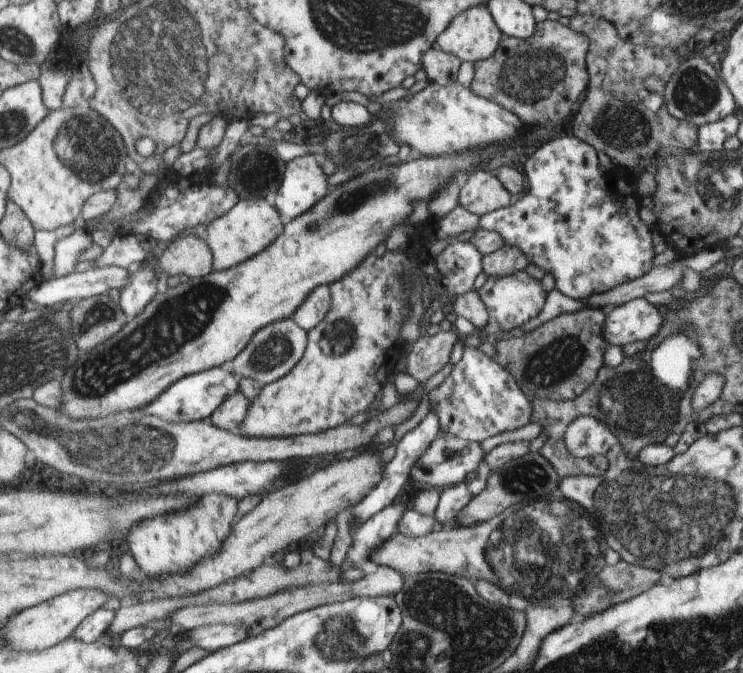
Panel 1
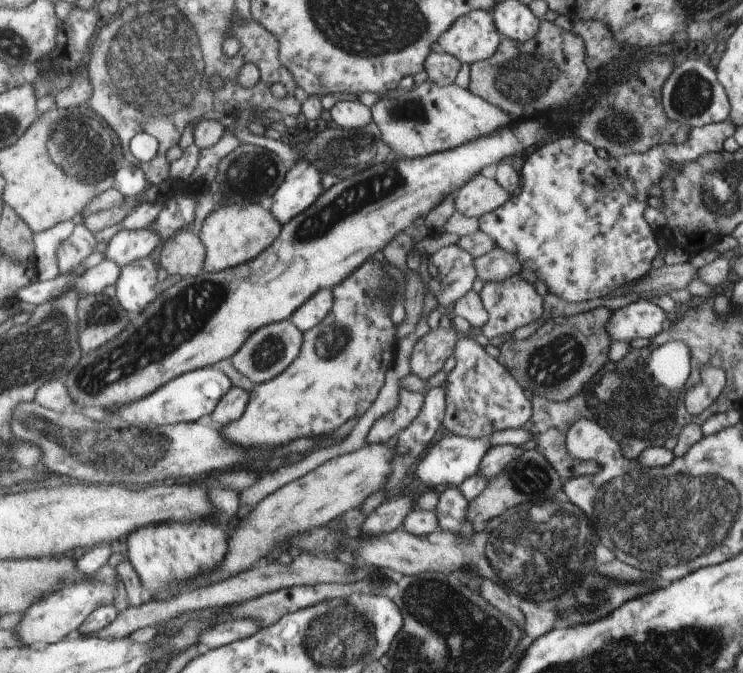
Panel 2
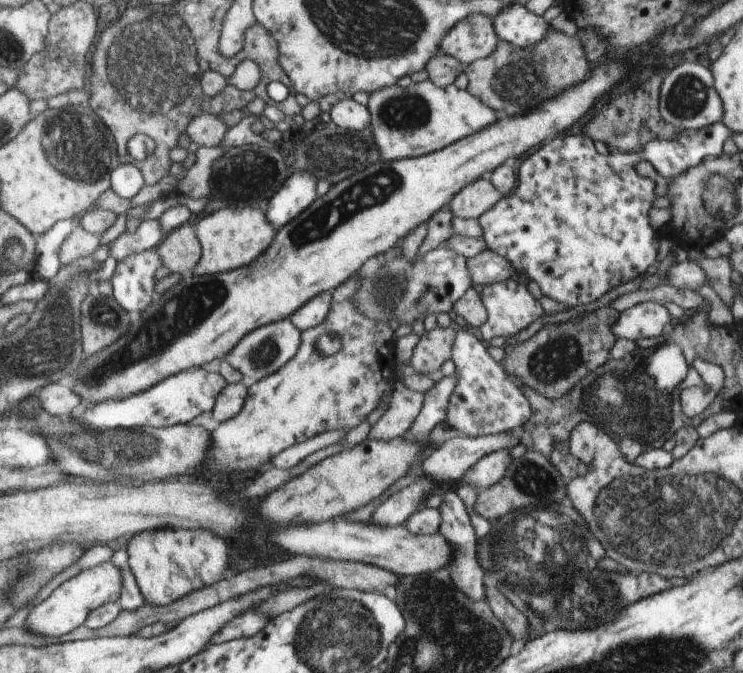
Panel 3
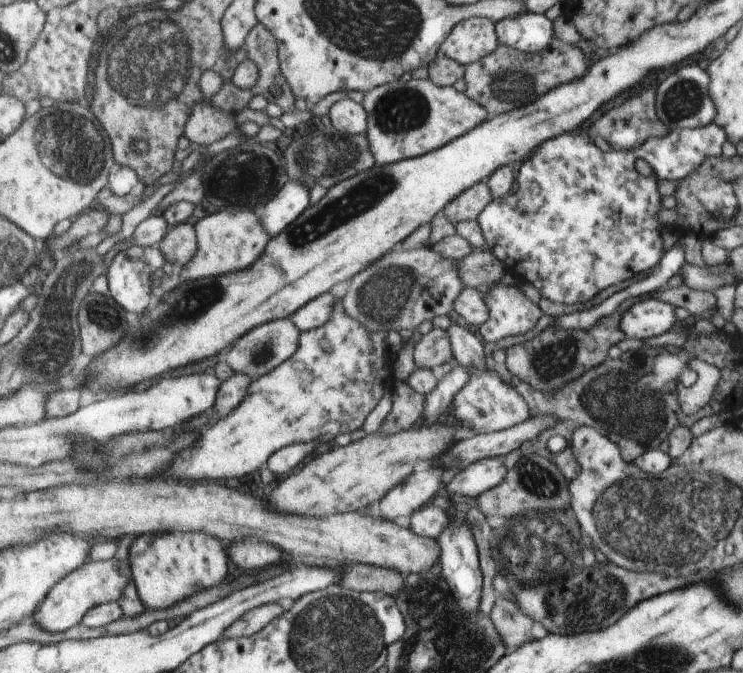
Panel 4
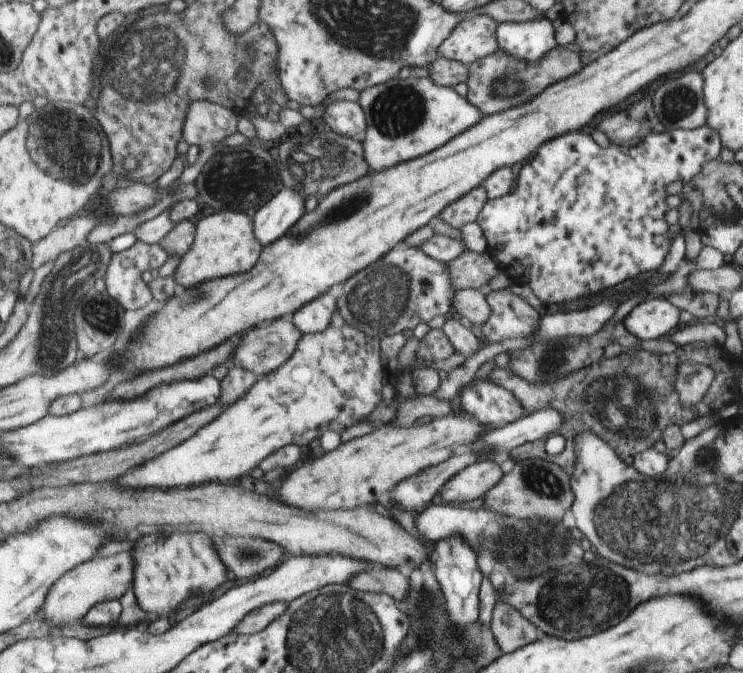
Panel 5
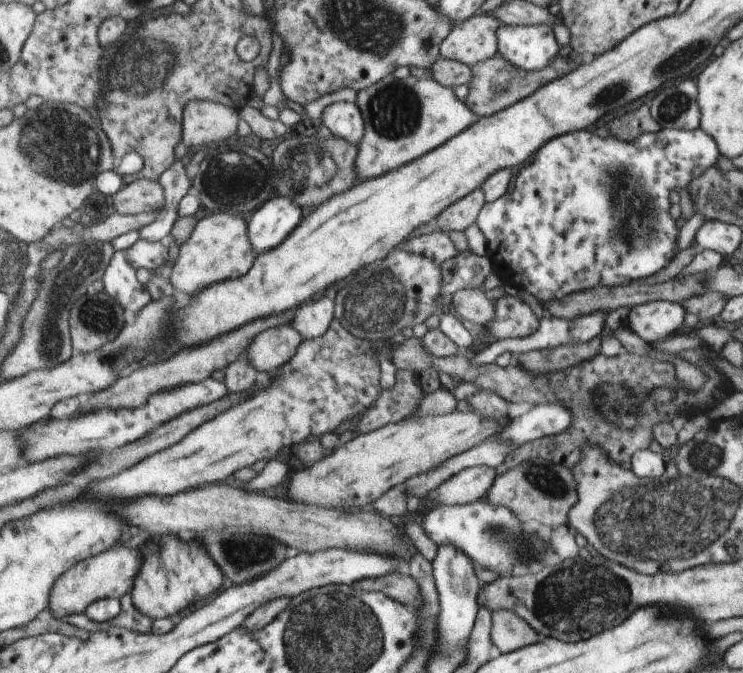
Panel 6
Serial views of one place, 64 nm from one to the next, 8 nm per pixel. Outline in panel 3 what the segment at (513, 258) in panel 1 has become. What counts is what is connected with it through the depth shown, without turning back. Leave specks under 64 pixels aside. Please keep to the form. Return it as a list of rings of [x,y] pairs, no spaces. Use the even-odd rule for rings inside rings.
[[[486,248],[466,259],[466,270],[469,272],[471,286],[480,284],[485,287],[516,275],[516,271],[501,256]]]

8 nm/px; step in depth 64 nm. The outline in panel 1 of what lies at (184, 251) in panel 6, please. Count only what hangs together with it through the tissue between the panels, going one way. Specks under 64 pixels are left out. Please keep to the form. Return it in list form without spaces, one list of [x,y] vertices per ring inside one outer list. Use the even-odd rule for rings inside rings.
[[[255,198],[255,200],[238,199],[238,204],[223,214],[222,217],[215,218],[206,226],[205,244],[211,250],[211,271],[229,269],[233,265],[239,265],[250,257],[257,256],[266,246],[273,244],[281,236],[285,224],[279,215],[270,198]]]

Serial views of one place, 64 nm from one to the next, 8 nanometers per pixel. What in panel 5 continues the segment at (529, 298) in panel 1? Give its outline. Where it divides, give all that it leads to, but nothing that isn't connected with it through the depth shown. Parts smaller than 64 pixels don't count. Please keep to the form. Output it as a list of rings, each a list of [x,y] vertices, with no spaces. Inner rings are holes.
[[[509,289],[491,291],[486,295],[487,305],[491,315],[480,326],[481,333],[488,343],[501,342],[501,340],[526,337],[538,327],[539,316],[523,298],[513,295]]]

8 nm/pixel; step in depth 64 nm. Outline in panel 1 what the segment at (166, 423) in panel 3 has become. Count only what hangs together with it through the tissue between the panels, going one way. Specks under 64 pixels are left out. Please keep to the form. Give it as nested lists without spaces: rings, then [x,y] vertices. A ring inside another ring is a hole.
[[[226,366],[213,367],[209,370],[191,373],[181,381],[174,382],[169,389],[163,390],[159,398],[155,398],[150,405],[143,406],[141,412],[149,416],[159,416],[161,420],[169,423],[201,420],[210,416],[227,396],[233,396],[237,394],[237,391],[239,391],[239,378]]]

